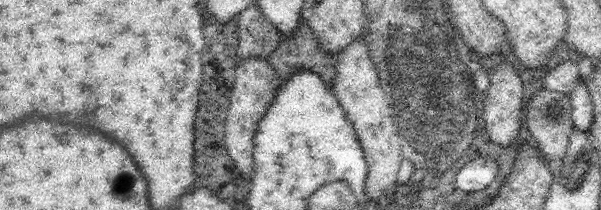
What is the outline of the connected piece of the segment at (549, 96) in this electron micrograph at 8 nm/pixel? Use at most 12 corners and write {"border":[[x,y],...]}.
{"border":[[542,86],[526,122],[545,159],[562,160],[572,136],[567,95]]}

